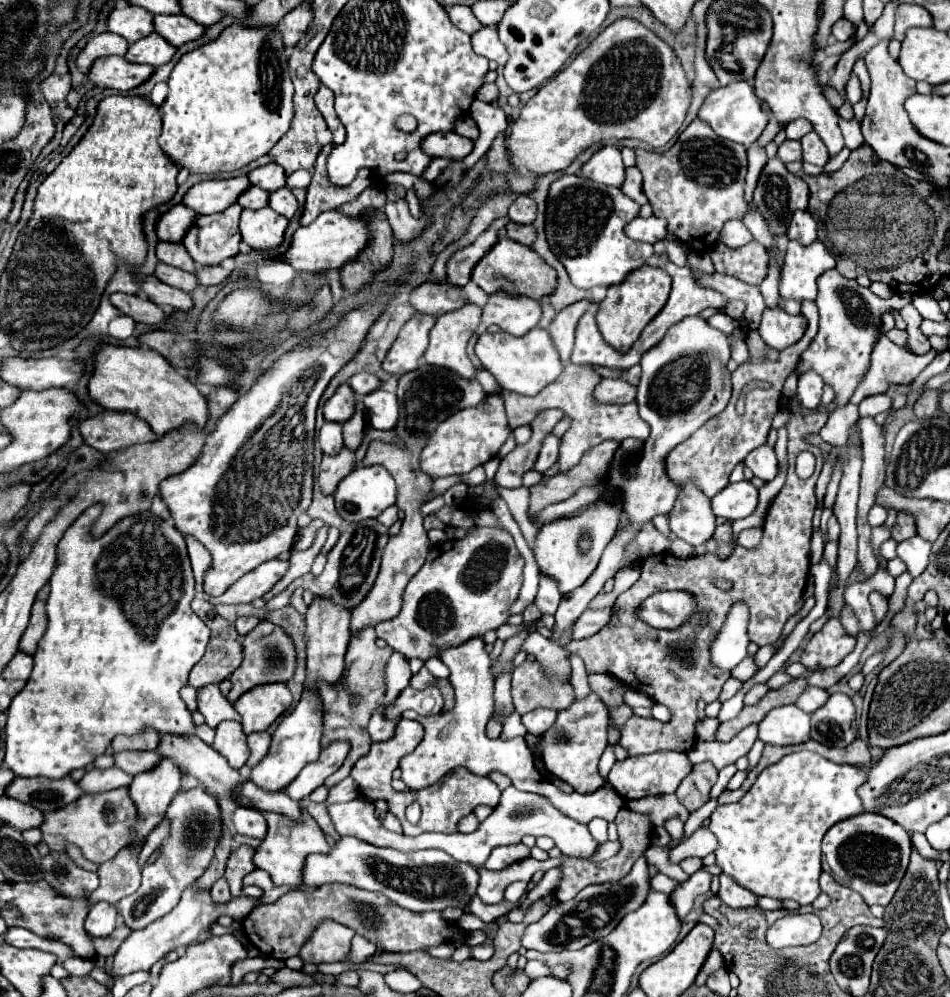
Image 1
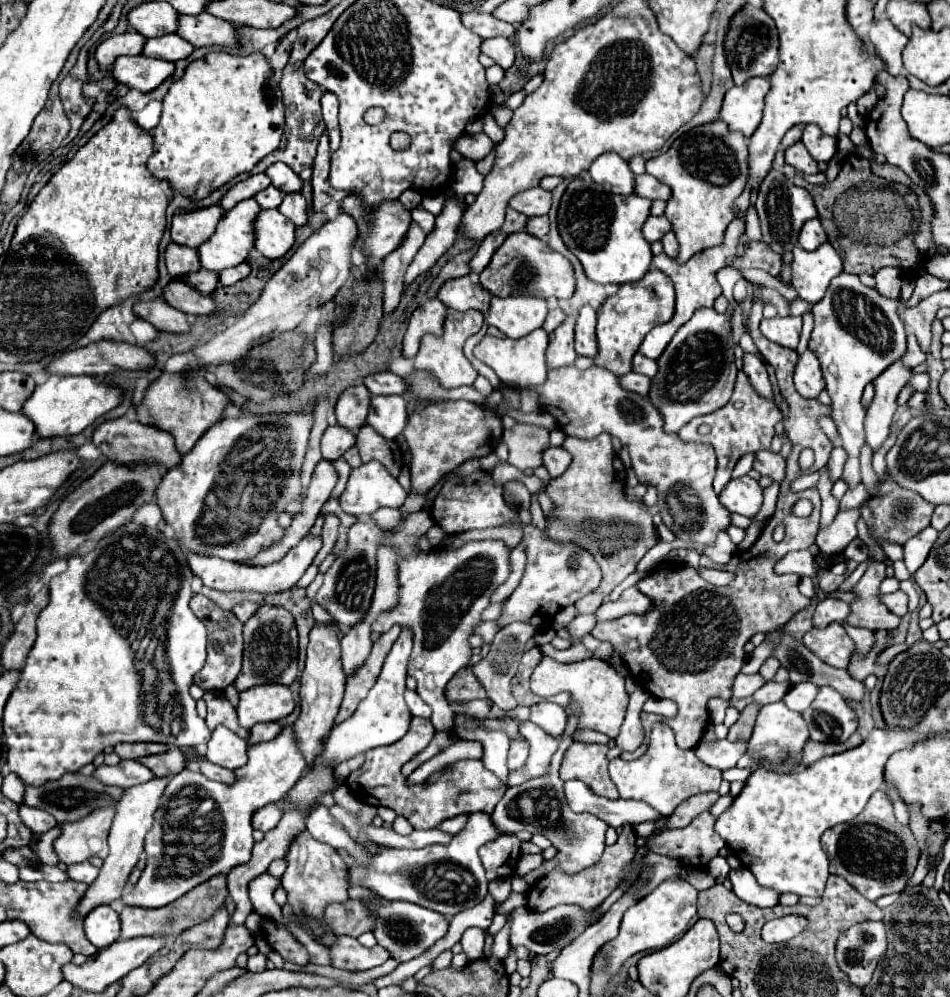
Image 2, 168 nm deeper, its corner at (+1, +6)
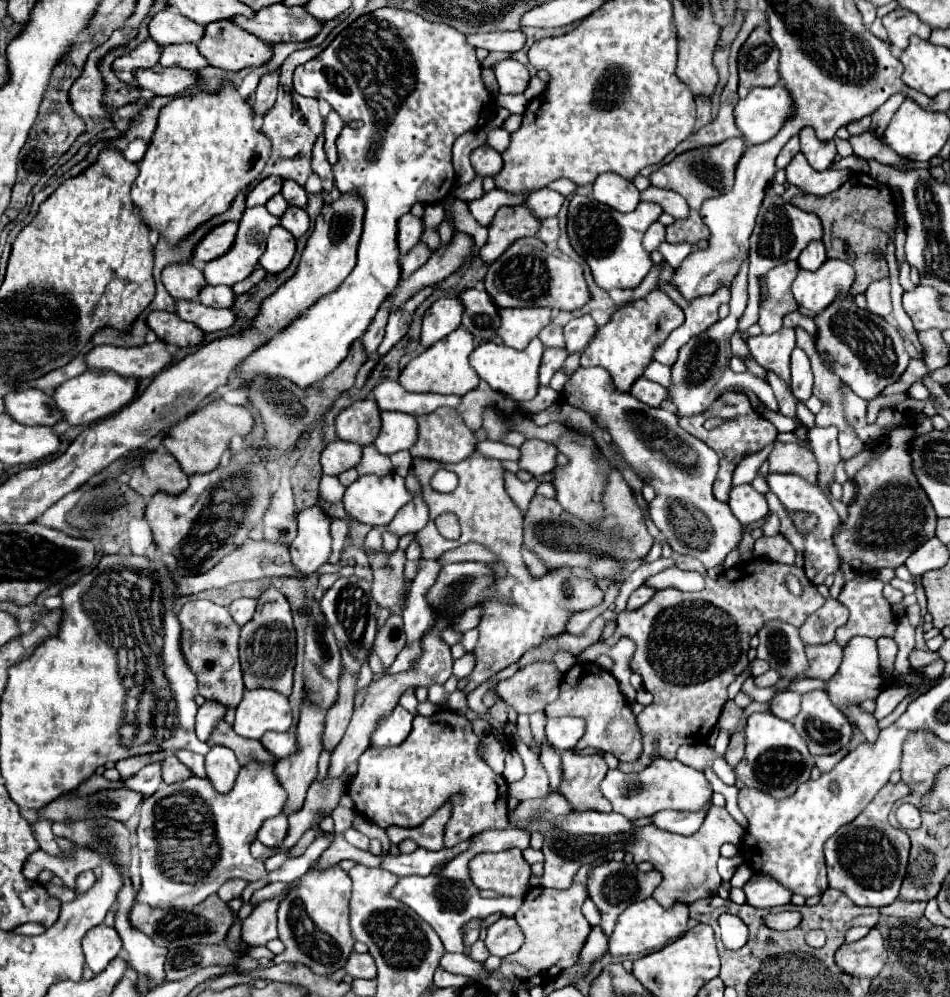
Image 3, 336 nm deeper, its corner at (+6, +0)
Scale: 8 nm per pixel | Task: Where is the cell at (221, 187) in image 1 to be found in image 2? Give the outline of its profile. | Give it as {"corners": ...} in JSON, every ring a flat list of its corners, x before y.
{"corners":[[254,174,254,176,246,178,246,180,238,182,236,186,232,186,232,188,228,190,228,194,224,196,224,200,220,202,220,206,222,206,224,210,230,210,230,208,234,208,238,202,248,200,248,198,254,198,254,194,258,194,260,190,266,190,270,184,272,184,272,182,270,182,270,178,268,178,266,174]]}

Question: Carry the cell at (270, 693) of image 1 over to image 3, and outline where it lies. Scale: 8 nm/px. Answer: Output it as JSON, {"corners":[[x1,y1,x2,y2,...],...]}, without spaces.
{"corners":[[247,690,237,706,233,730,241,736,259,740,269,730,289,730,291,722,293,714,285,696,273,690]]}

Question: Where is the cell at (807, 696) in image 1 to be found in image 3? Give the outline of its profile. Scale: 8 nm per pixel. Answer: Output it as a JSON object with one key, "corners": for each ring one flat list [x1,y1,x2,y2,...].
{"corners":[[781,692,771,700,771,712,781,720,793,720,801,708,799,692]]}

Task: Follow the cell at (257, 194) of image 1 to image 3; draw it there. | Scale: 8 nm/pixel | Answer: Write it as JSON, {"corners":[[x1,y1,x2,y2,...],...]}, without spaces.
{"corners":[[277,194,277,196,273,196,271,200,267,200,267,204,265,204,265,208,267,208,267,212,269,214,273,214,273,216,281,216,283,212,285,212,285,208,287,208,289,204,285,202,285,198,281,196,281,194]]}

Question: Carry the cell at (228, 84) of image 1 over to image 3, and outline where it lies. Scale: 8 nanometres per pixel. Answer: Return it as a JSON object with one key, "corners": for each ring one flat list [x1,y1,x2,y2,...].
{"corners":[[221,82,217,92,195,92,191,96,177,96,159,112,157,130,151,144,139,162,139,176,131,186,131,198,141,212,147,226,157,228,171,244,193,232,199,224,225,212,239,190,249,186,263,170,271,156,271,140,263,130,255,128,255,112,247,98,237,92,231,82]]}

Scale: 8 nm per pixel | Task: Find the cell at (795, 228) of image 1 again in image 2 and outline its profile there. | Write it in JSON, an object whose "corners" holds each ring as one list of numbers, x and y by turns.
{"corners":[[808,220,800,232,800,246,808,252,814,252,818,246,826,242,826,232,820,224,820,220]]}

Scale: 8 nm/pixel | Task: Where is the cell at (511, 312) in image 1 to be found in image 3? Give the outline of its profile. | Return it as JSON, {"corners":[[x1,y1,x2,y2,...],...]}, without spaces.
{"corners":[[501,308,501,326,497,336,503,338,505,346,523,350,531,338,543,330,551,320,549,308]]}

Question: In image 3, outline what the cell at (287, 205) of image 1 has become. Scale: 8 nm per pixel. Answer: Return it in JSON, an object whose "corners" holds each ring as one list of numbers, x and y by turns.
{"corners":[[289,206,285,210,285,214,281,216,281,226,287,228,295,238,299,238,309,230,309,216,307,216,307,212,303,208]]}

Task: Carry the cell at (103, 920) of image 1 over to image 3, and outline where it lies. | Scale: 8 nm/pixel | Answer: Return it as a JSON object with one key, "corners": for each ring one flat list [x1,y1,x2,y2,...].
{"corners":[[93,926,83,938,83,952,87,966,99,974,105,970,109,960,121,954,121,938,113,926]]}

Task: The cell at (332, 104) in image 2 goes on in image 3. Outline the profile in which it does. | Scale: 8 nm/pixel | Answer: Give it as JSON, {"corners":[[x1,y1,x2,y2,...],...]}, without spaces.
{"corners":[[335,110,329,112,329,116,325,118,325,154,327,154,327,160,331,164,337,162,337,148,335,148,335,138,339,136,343,128,343,120,339,118,339,114]]}

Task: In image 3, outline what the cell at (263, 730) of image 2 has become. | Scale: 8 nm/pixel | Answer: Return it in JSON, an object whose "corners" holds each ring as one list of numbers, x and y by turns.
{"corners":[[265,732,261,738,261,744,265,748,269,748,269,752,275,758,281,758,281,756,289,756,289,752,293,752,293,740,295,740,293,732]]}

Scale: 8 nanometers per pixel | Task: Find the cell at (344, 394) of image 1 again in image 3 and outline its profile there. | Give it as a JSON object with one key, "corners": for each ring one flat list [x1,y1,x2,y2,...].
{"corners":[[365,398,343,408,335,418,335,430,341,440,357,442,361,446,373,444,377,432,381,430,381,418,375,400]]}

